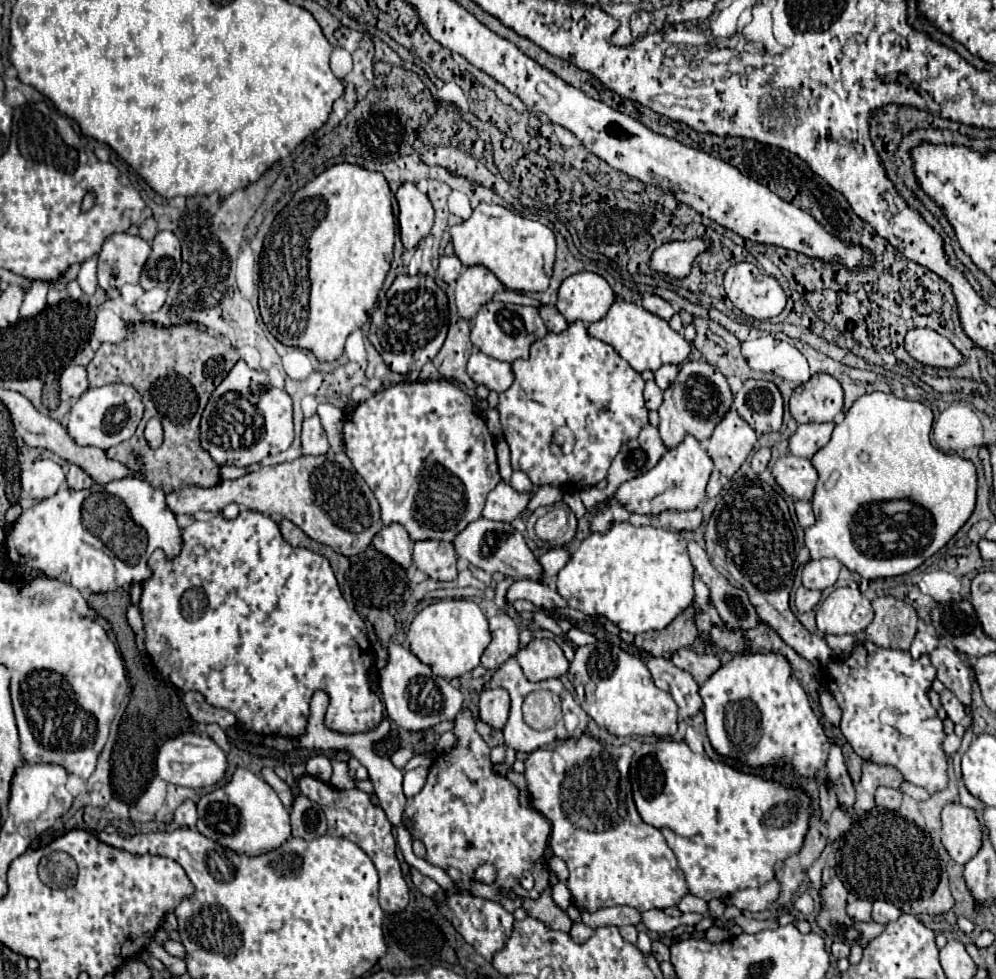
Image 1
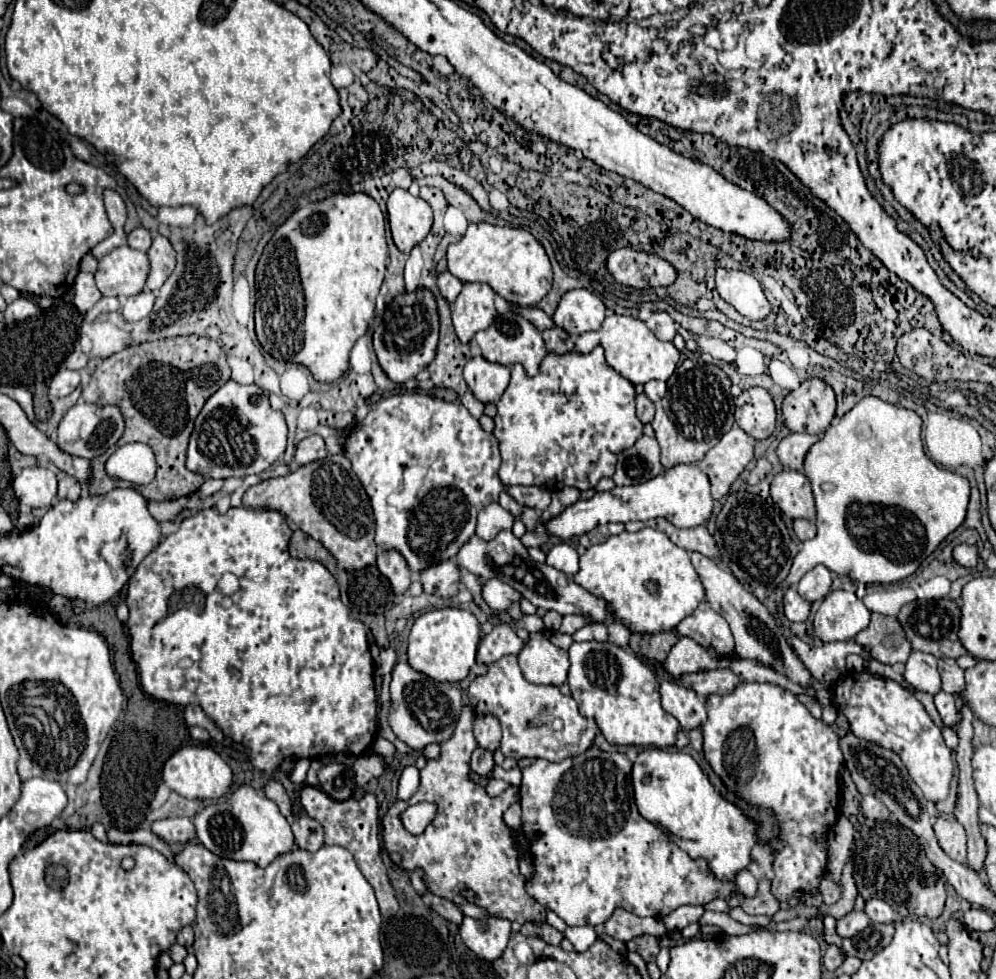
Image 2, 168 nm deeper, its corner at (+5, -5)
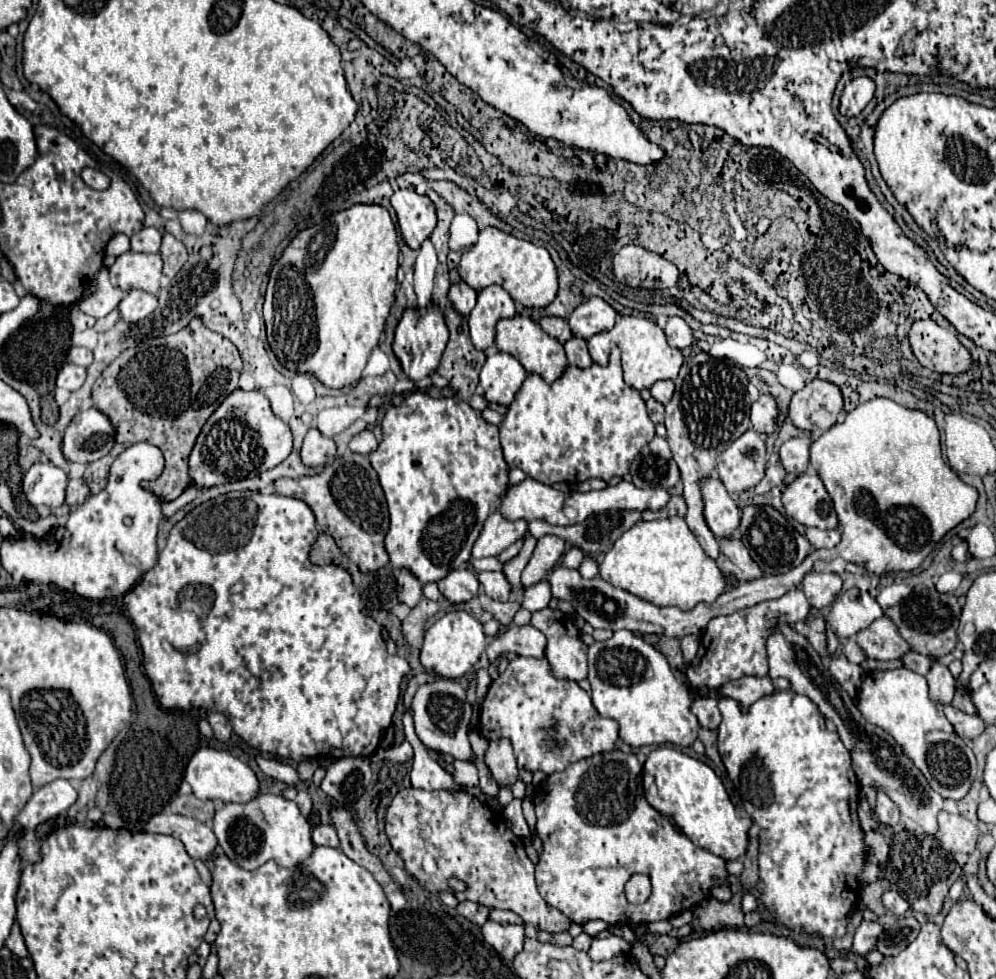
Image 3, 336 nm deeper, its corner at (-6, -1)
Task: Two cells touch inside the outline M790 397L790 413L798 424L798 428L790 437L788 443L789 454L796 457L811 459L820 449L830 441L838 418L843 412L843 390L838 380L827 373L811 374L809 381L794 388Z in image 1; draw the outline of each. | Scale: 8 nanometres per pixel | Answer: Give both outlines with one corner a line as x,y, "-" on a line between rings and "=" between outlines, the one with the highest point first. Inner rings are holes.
827,373
811,374
809,381
794,388
790,413
799,424
836,422
843,412
843,390
=
836,422
798,424
790,437
789,454
811,459
830,441

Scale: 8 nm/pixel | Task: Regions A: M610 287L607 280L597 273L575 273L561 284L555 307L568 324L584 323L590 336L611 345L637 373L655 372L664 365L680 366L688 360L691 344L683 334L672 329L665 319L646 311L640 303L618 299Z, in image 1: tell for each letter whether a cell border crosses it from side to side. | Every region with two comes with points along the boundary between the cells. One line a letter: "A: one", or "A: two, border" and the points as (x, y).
A: two, border (617, 298), (601, 318), (587, 326)

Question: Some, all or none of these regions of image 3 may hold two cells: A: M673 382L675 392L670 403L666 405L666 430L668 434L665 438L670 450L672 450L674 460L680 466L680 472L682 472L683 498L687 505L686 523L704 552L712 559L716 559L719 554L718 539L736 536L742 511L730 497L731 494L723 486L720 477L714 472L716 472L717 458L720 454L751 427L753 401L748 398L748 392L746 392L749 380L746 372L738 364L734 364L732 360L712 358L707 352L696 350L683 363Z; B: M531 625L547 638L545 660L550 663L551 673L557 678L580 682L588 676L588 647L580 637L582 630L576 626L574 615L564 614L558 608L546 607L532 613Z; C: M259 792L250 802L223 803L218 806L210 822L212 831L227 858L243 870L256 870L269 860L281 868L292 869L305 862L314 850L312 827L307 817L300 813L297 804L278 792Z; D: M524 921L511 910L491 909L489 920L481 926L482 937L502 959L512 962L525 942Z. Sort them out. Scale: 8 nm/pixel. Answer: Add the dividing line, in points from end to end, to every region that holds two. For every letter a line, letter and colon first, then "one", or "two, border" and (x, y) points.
A: two, border (714, 473), (701, 481), (700, 490), (703, 502), (702, 513), (705, 522), (717, 539)
B: one
C: one
D: two, border (489, 919), (491, 918), (502, 924), (523, 925)

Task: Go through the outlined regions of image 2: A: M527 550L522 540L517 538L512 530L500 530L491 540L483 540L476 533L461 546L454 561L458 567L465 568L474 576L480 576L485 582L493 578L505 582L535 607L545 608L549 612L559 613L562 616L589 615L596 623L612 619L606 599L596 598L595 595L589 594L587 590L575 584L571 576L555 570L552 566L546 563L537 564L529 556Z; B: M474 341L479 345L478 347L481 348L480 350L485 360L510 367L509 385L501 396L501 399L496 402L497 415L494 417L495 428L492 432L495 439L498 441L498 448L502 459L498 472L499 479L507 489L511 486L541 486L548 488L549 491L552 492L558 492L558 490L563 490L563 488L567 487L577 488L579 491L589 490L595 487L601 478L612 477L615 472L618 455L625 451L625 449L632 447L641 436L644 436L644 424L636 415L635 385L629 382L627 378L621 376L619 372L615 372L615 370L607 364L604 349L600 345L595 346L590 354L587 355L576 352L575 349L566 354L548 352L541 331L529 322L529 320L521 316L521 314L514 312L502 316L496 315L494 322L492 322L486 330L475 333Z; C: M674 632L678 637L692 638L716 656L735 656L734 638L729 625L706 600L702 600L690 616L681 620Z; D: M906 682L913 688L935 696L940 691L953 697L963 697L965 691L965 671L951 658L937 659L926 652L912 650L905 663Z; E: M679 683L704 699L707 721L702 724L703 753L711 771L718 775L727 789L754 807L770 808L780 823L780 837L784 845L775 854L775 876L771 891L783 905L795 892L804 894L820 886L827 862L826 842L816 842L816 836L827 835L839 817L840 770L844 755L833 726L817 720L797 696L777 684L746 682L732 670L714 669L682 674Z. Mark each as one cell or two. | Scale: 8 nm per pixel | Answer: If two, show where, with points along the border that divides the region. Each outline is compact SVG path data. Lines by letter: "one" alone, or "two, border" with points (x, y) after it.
A: one
B: two, border (548, 352), (542, 358), (538, 372), (534, 375), (529, 375), (519, 365), (510, 367)
C: one
D: two, border (938, 659), (937, 670), (942, 690)
E: two, border (741, 680), (731, 691), (726, 693), (710, 693), (705, 699)

